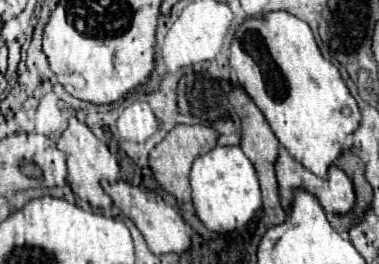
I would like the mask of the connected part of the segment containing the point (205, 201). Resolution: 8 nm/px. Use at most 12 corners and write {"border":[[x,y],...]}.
{"border":[[241,147],[195,159],[191,201],[209,231],[243,229],[261,207]]}

